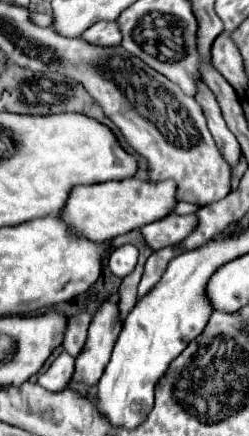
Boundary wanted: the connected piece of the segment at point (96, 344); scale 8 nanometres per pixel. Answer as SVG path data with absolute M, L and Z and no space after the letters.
M111 295L101 303L99 311L93 315L89 325L89 335L83 351L75 359L75 375L71 379L73 389L87 391L93 387L105 365L111 359L113 345L121 331L121 315L119 315L119 295Z

